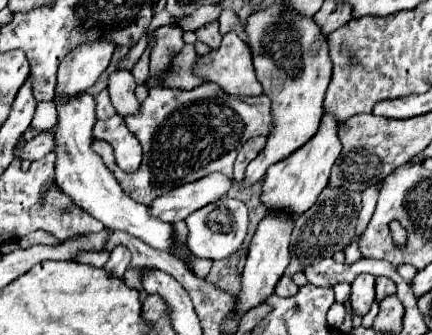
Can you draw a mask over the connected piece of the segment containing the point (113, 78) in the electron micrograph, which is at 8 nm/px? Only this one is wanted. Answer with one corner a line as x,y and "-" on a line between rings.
113,70
107,80
107,90
119,116
129,116
139,110
139,102
135,98
135,80
129,70

